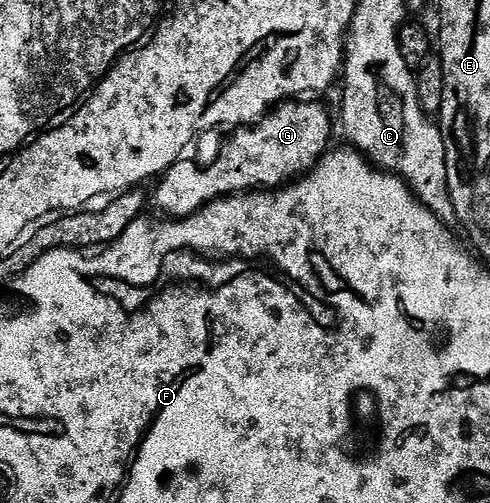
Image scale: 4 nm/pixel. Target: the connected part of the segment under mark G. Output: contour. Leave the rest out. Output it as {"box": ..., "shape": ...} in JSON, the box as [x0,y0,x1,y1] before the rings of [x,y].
{"box":[151,100,332,219],"shape":[[[319,100],[282,101],[251,125],[233,128],[232,138],[225,143],[216,161],[205,169],[189,159],[167,166],[166,172],[155,182],[156,194],[153,197],[151,194],[151,204],[153,201],[164,212],[161,214],[179,219],[189,217],[219,197],[278,189],[297,180],[320,162],[332,137],[332,121],[316,101]]]}

